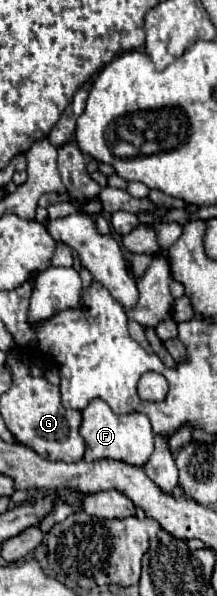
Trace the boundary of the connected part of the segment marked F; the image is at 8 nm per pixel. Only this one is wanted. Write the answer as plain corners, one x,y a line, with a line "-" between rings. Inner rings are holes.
95,398
81,414
83,414
83,422
81,422
79,434
85,440
83,460
93,462
101,458
113,458
113,460
121,460
133,466
143,466
147,458
151,456
155,440
153,440
151,422
147,420
147,416
143,416
143,412
131,412
131,414
117,416
111,412
111,408
103,400

